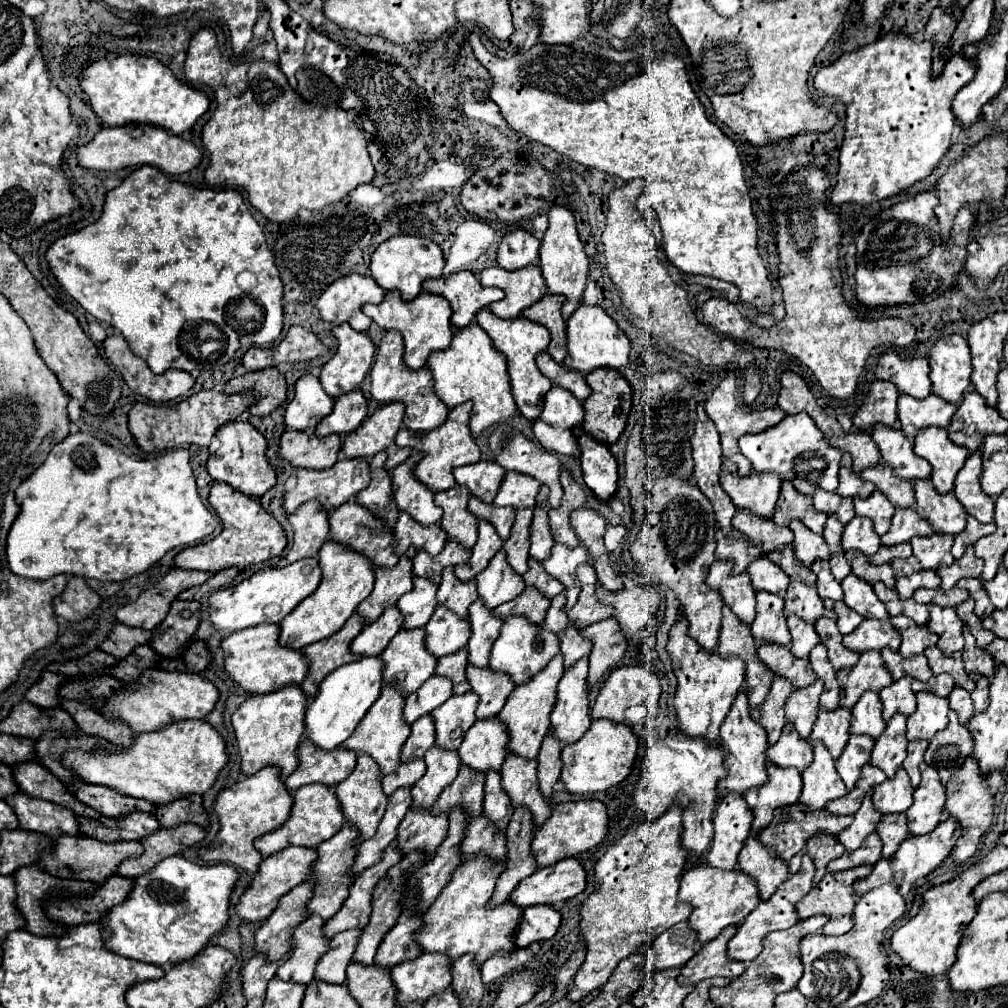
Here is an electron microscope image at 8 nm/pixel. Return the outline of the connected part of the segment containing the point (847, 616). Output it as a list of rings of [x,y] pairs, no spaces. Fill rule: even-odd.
[[[835,602],[833,610],[837,614],[837,628],[843,636],[857,630],[857,626],[863,622],[863,618],[857,612],[853,612],[851,608],[847,608],[845,602]]]

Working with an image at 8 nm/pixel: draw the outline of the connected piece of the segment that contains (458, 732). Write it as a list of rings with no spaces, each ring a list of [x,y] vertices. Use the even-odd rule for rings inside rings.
[[[473,692],[451,696],[445,704],[431,712],[437,730],[437,748],[457,750],[465,732],[475,724],[475,710],[479,698]]]

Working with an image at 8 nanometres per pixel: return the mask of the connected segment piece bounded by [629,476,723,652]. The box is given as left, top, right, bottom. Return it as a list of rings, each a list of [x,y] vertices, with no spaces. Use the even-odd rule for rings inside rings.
[[[673,476],[655,478],[649,488],[647,514],[641,532],[631,544],[633,560],[655,576],[659,584],[675,592],[681,614],[689,622],[689,636],[695,638],[707,652],[715,652],[721,630],[723,600],[705,584],[705,576],[715,560],[715,514],[709,500],[699,488],[687,480]]]

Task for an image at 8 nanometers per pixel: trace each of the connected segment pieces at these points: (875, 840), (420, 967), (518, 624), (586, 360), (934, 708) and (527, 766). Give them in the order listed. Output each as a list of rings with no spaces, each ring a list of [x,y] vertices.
[[[871,834],[861,848],[855,852],[843,854],[837,860],[831,860],[827,864],[827,872],[841,872],[841,870],[851,870],[857,866],[875,866],[881,860],[881,840],[877,834]]]
[[[425,954],[411,962],[403,962],[391,970],[393,986],[397,988],[397,1006],[425,1002],[451,984],[451,964],[447,956]]]
[[[511,616],[509,620],[503,622],[501,634],[491,648],[489,668],[493,672],[507,674],[515,686],[521,686],[529,682],[537,672],[541,672],[557,654],[559,654],[559,644],[555,634],[543,630],[541,624],[529,624],[529,620],[525,620],[523,616]]]
[[[581,304],[567,320],[567,356],[563,360],[565,368],[581,372],[583,376],[597,368],[623,370],[629,362],[629,340],[619,330],[619,326],[605,314],[601,306]]]
[[[917,692],[917,710],[907,718],[907,740],[931,740],[947,726],[947,712],[947,698]]]
[[[521,756],[505,758],[501,786],[511,798],[513,808],[525,806],[531,812],[535,828],[551,816],[551,808],[537,788],[537,760],[523,760]]]

